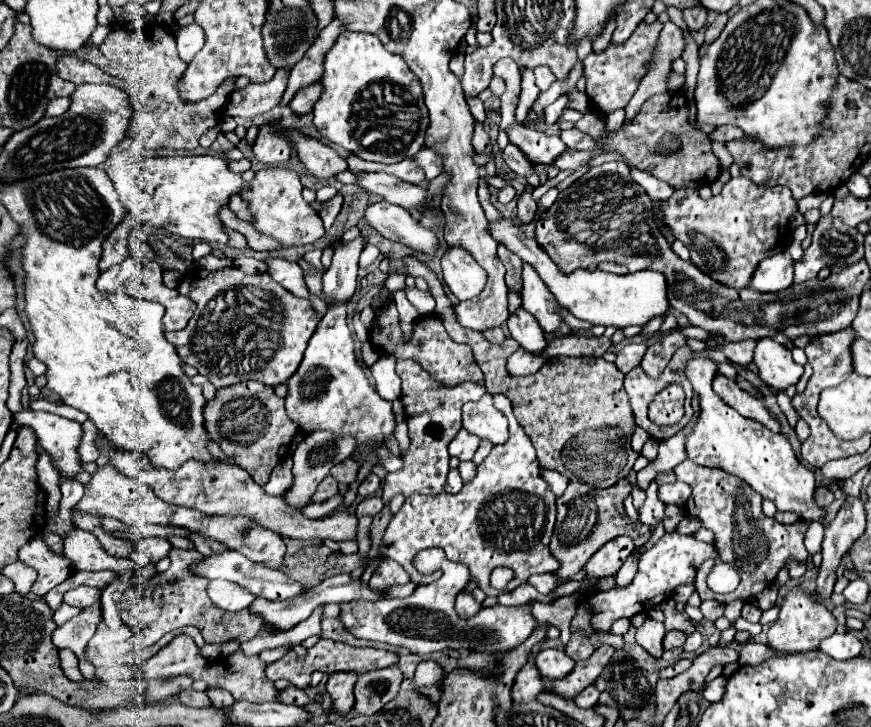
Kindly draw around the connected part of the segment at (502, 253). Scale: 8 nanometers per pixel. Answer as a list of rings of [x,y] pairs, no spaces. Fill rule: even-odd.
[[[498,246],[498,258],[506,266],[506,286],[508,290],[520,294],[522,288],[522,260],[518,260],[514,254],[510,254],[508,248]]]

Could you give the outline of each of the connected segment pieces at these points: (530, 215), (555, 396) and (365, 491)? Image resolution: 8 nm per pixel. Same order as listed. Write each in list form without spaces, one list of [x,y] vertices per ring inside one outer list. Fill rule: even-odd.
[[[526,184],[524,192],[518,196],[518,218],[520,220],[534,220],[536,216],[536,200],[532,198],[532,186]]]
[[[412,256],[404,258],[406,272],[410,276],[422,276],[428,282],[428,288],[436,300],[434,314],[442,320],[448,336],[454,342],[464,342],[472,348],[478,366],[484,372],[484,386],[488,394],[504,394],[512,402],[514,416],[530,438],[540,466],[546,470],[556,470],[568,476],[572,482],[584,482],[596,488],[614,486],[618,480],[626,478],[636,462],[638,454],[630,446],[630,436],[634,432],[634,414],[624,390],[624,374],[618,372],[614,364],[608,364],[604,358],[550,358],[534,376],[512,378],[506,372],[506,360],[516,352],[518,342],[506,338],[502,344],[488,342],[482,332],[466,330],[454,320],[454,310],[450,300],[444,294],[442,284],[436,274],[424,264],[416,262]],[[582,432],[592,432],[590,444],[578,444],[574,440]]]
[[[372,472],[372,474],[370,474],[370,476],[360,484],[358,494],[360,494],[362,498],[366,498],[376,494],[376,492],[378,492],[378,488],[380,488],[380,478]]]

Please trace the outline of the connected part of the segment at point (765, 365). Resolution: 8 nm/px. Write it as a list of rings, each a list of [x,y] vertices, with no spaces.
[[[772,338],[758,340],[758,346],[754,350],[754,362],[758,366],[760,378],[776,390],[796,386],[804,374],[804,366],[792,360],[790,350],[774,342]]]

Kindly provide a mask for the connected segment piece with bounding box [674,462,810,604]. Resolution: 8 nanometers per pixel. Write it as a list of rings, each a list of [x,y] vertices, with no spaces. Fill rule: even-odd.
[[[688,462],[688,466],[676,466],[674,468],[676,478],[680,482],[686,482],[692,488],[692,494],[686,502],[686,512],[688,516],[694,516],[702,522],[704,528],[714,532],[714,548],[720,554],[720,558],[728,564],[732,564],[738,574],[740,574],[740,584],[734,592],[730,594],[714,594],[708,584],[706,576],[712,570],[712,560],[706,560],[698,568],[696,574],[696,590],[702,600],[718,600],[722,604],[742,598],[742,600],[752,600],[756,594],[760,594],[764,588],[768,588],[778,570],[784,566],[786,558],[796,558],[796,560],[806,560],[808,552],[804,546],[804,534],[810,524],[804,520],[796,524],[778,524],[774,518],[764,516],[762,512],[762,496],[752,490],[744,480],[720,470],[720,468],[708,468],[708,466],[694,466]]]

